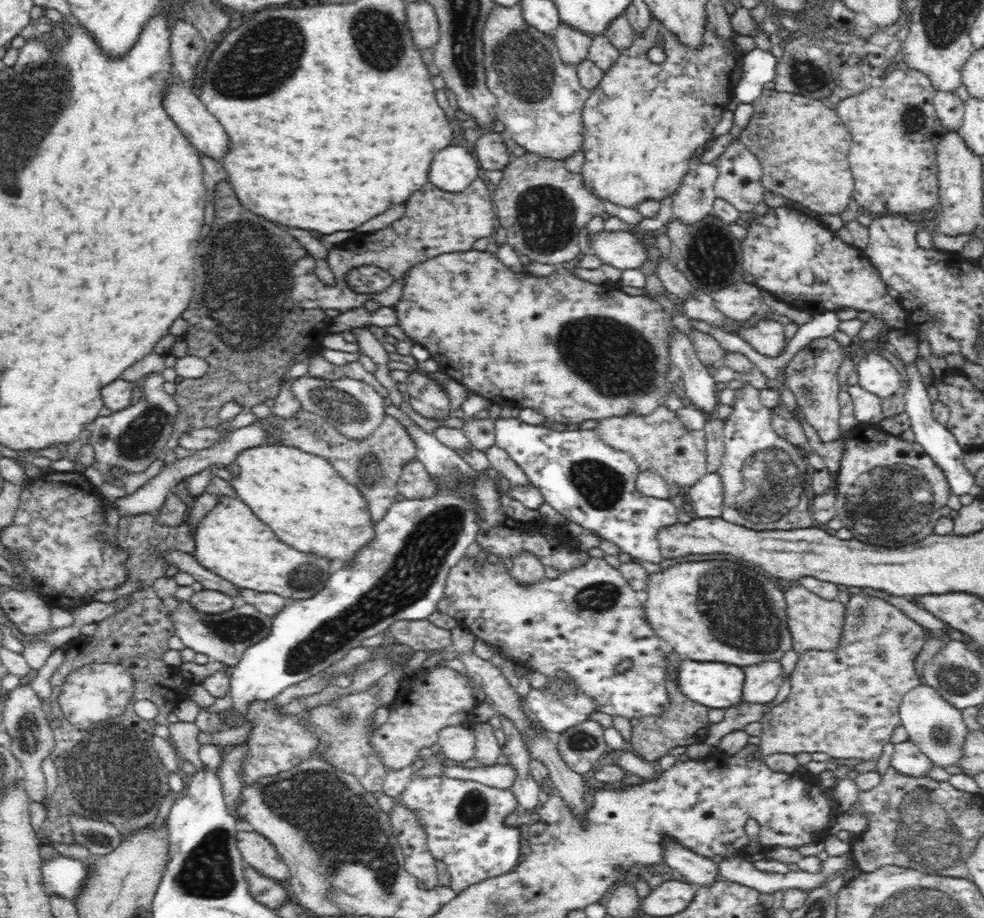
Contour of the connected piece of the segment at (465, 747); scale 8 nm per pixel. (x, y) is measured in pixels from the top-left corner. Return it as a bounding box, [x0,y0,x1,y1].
[437,724,475,762]

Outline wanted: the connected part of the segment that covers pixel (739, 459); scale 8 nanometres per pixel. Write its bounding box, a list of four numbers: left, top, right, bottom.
[717,383,816,531]

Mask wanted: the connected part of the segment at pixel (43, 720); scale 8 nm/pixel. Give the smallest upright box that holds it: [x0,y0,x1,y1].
[3,686,55,802]

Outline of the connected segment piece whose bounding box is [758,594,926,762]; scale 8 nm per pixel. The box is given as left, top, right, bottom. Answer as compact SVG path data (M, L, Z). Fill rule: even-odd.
M850 595L844 610L842 637L837 650L803 653L799 656L793 674L789 676L792 689L788 698L780 704L780 718L784 722L782 728L786 728L782 746L780 732L768 732L766 715L763 717L758 750L762 758L774 753L796 755L798 752L824 752L830 759L859 758L877 762L892 731L902 724L900 704L903 696L922 685L916 673L916 658L925 646L925 641L922 625L884 599Z

